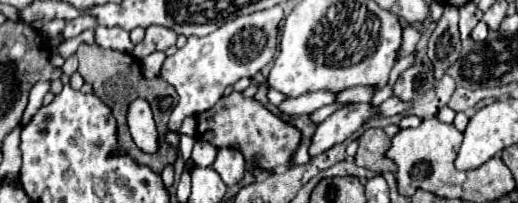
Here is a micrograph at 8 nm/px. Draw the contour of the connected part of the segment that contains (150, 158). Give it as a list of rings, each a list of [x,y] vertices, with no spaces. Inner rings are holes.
[[[81,43],[79,49],[77,49],[77,57],[79,57],[79,65],[81,65],[81,75],[85,81],[93,83],[95,85],[95,95],[101,97],[111,109],[113,109],[113,115],[117,119],[117,139],[119,139],[119,145],[121,145],[121,153],[131,153],[135,157],[135,161],[141,161],[143,165],[149,165],[151,169],[157,169],[161,171],[167,163],[173,163],[175,161],[175,151],[169,149],[169,145],[163,145],[157,149],[157,153],[145,153],[141,151],[133,139],[131,139],[131,133],[129,133],[129,127],[127,127],[127,121],[125,121],[125,113],[127,113],[127,105],[129,101],[141,97],[145,101],[149,101],[155,109],[155,103],[157,103],[157,109],[159,109],[159,97],[173,97],[173,101],[177,99],[175,95],[175,89],[171,85],[165,85],[165,81],[161,77],[157,77],[155,81],[147,81],[141,73],[141,67],[137,65],[137,59],[133,59],[129,53],[121,53],[121,51],[113,51],[113,49],[103,49],[99,45],[87,45],[87,43]],[[133,61],[135,61],[135,77],[133,77]],[[87,65],[87,77],[85,77],[85,67]],[[91,69],[97,69],[97,75],[91,75],[93,71]]]

